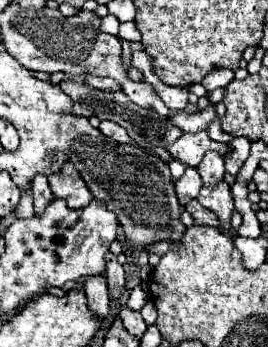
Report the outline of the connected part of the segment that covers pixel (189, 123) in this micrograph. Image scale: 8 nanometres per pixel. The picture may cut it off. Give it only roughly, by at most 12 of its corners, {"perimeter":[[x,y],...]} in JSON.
{"perimeter":[[215,106],[187,114],[171,114],[169,120],[183,132],[207,130],[215,118]]}

